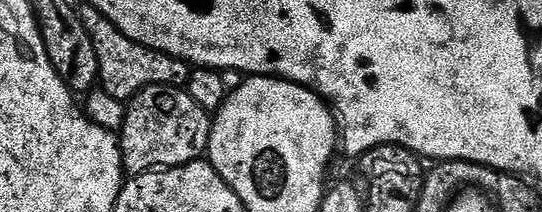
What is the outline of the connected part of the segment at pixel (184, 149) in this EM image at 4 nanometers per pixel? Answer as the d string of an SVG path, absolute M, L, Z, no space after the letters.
M158 84L141 90L127 104L125 122L118 133L123 167L131 176L164 168L179 168L200 159L206 153L211 137L212 117L193 102L179 86Z

